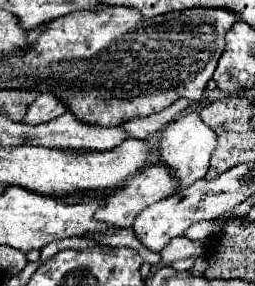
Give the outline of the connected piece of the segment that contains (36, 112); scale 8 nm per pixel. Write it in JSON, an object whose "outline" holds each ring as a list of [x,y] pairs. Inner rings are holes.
{"outline":[[[46,91],[46,93],[38,95],[38,99],[28,107],[24,121],[30,125],[38,125],[38,123],[52,121],[52,119],[64,115],[66,111],[68,111],[68,107],[60,101],[60,97],[52,91]]]}

